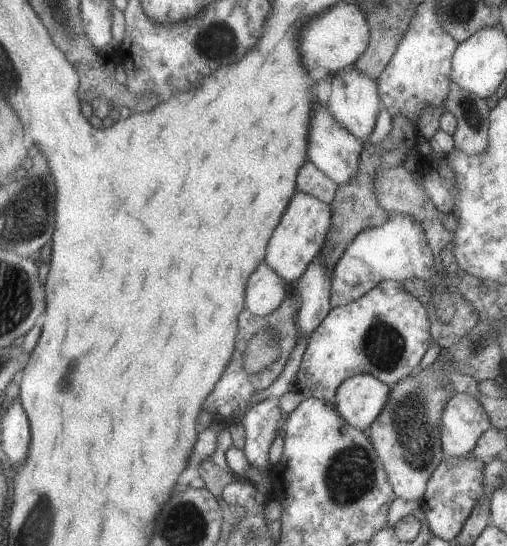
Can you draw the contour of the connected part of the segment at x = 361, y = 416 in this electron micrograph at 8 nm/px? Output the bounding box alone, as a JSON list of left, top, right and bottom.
[335,374,392,431]

